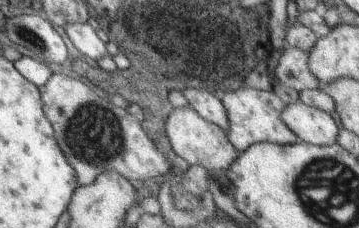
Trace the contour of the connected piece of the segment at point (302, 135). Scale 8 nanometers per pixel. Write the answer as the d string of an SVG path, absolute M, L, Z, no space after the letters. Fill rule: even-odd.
M300 99L285 107L281 119L295 133L299 142L319 147L337 143L339 127L331 114L316 107L309 107Z

